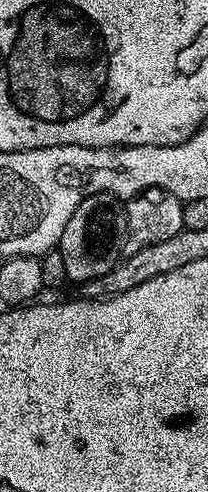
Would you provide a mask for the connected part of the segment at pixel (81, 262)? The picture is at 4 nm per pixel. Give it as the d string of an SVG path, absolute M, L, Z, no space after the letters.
M96 193L82 199L71 219L67 219L67 227L63 227L59 246L69 281L84 283L107 276L122 260L124 240L125 210L118 198L112 193Z

